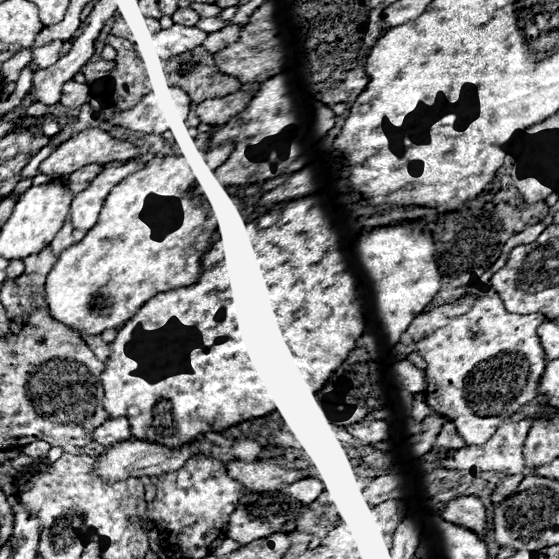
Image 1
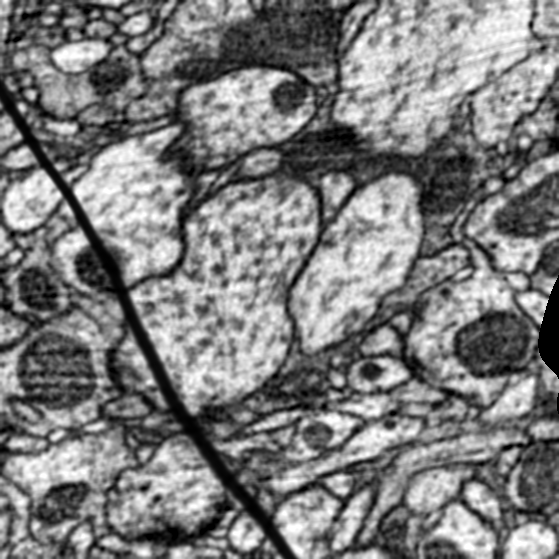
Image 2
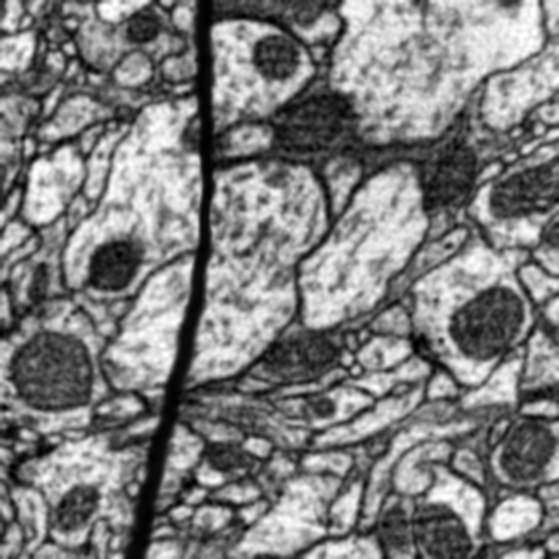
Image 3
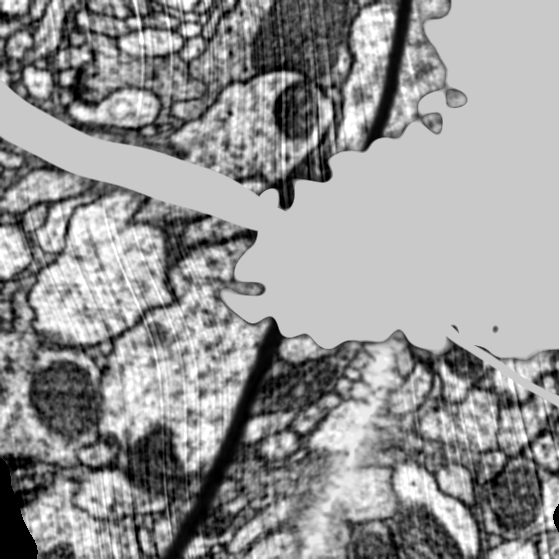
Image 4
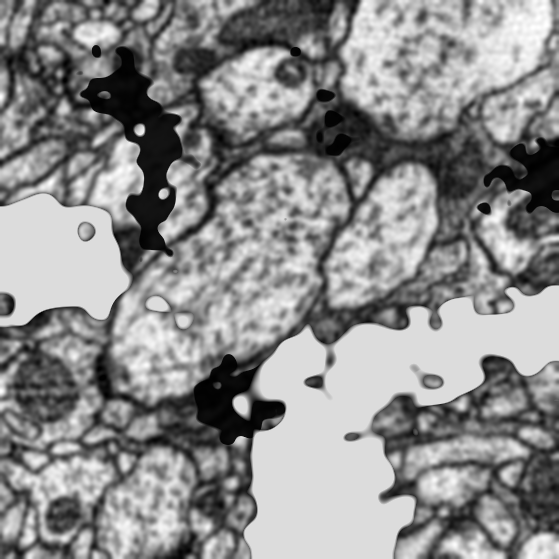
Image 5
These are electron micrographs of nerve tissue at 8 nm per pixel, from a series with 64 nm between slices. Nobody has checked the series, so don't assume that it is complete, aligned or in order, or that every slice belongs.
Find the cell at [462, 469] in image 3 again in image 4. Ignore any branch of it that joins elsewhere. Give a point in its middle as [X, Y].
[456, 482]

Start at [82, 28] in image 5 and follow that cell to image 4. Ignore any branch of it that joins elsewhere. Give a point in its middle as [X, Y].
[155, 43]

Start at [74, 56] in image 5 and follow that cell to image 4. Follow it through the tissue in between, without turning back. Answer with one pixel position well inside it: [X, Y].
[166, 76]

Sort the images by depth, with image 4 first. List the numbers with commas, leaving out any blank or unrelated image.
4, 1, 3, 2, 5

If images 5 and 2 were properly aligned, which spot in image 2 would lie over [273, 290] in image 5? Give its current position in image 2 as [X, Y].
[254, 336]

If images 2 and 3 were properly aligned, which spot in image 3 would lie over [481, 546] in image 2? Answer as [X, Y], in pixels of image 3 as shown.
[473, 517]

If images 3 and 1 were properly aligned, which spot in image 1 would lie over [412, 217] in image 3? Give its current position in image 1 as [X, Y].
[427, 270]

